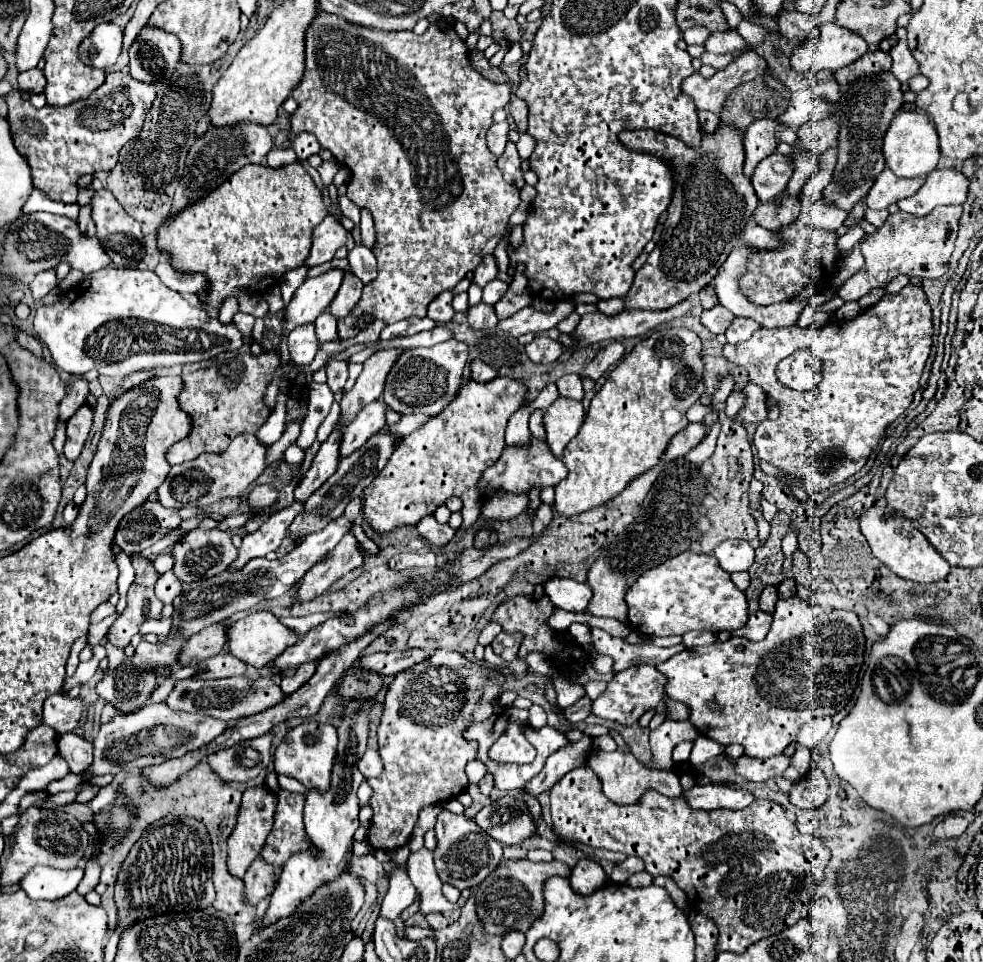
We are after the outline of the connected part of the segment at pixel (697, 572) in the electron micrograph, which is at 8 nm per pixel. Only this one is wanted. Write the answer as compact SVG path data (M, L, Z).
M689 551L643 573L627 591L625 601L629 605L631 627L651 637L687 633L691 629L707 629L713 633L735 631L749 617L745 593L733 585L731 577L719 567L719 561L713 555Z

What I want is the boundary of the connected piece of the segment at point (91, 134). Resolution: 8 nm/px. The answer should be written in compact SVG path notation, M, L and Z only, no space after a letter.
M107 73L99 91L67 107L45 105L43 109L35 109L17 89L5 99L11 135L17 151L31 167L33 185L53 201L75 203L77 179L85 173L111 171L117 165L121 147L139 135L155 99L155 87L135 81L129 73Z

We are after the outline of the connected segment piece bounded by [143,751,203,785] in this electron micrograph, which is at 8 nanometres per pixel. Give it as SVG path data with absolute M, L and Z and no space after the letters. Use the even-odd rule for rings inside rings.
M191 751L191 753L183 755L181 759L173 759L173 761L161 763L161 765L145 767L145 769L143 769L143 775L149 777L151 781L159 783L159 785L167 785L167 783L179 779L179 775L187 773L189 769L193 769L193 767L199 763L201 757L203 757L201 751Z

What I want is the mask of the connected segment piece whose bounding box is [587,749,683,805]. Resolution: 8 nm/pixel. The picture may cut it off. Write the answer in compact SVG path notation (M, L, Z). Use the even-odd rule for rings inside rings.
M621 749L613 751L613 753L605 753L605 751L595 751L591 757L589 757L589 763L587 763L601 779L603 783L603 793L607 799L611 799L613 803L619 803L619 805L633 805L637 803L643 793L647 789L655 789L662 795L667 797L676 798L682 795L683 789L680 783L680 775L673 772L673 770L661 770L649 769L645 765L641 765L639 761L631 759L631 753L625 753ZM603 757L607 757L603 761ZM605 763L605 765L603 765Z

